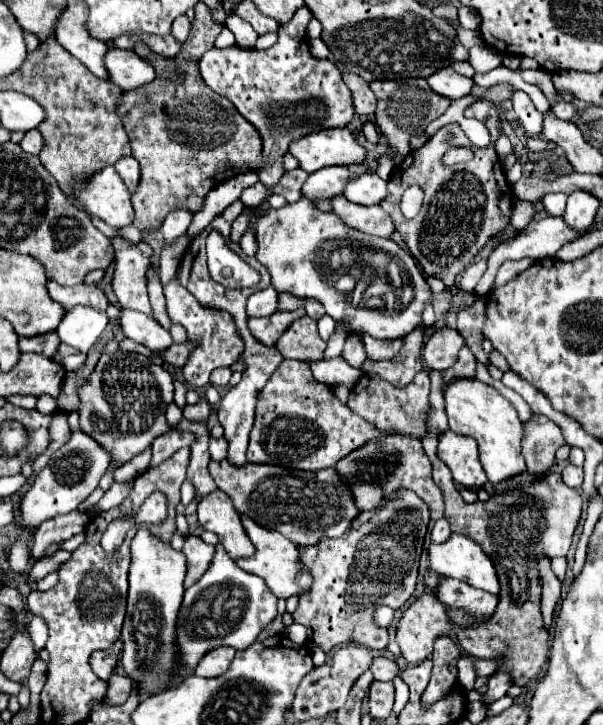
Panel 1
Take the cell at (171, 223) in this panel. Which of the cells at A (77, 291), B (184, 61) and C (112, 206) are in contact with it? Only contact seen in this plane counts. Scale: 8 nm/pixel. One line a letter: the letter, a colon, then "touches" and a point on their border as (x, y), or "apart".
A: apart
B: touches (175, 209)
C: apart

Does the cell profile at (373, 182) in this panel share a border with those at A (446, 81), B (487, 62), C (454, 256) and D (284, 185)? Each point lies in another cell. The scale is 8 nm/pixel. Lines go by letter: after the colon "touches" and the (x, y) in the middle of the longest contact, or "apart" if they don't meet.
A: apart
B: apart
C: touches (386, 193)
D: apart

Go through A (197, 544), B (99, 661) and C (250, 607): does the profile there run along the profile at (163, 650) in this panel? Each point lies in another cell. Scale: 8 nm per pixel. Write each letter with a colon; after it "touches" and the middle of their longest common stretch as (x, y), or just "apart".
A: touches (186, 567)
B: touches (121, 650)
C: touches (175, 635)

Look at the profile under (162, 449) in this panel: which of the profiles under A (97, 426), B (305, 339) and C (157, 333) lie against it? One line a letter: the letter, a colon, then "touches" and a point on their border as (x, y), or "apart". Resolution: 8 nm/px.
A: touches (160, 435)
B: apart
C: apart

